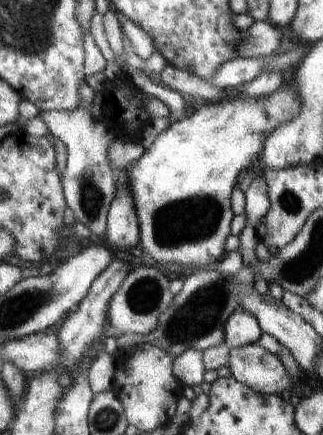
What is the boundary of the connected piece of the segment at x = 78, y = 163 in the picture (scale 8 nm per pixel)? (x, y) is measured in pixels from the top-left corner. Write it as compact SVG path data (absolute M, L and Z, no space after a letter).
M85 108L40 112L38 116L49 128L49 133L59 138L67 148L67 161L64 171L61 172L62 189L67 206L73 210L75 220L85 224L95 238L102 240L107 230L108 210L116 194L113 168L107 160L109 146L116 138L113 134L109 134L103 121L95 119Z

